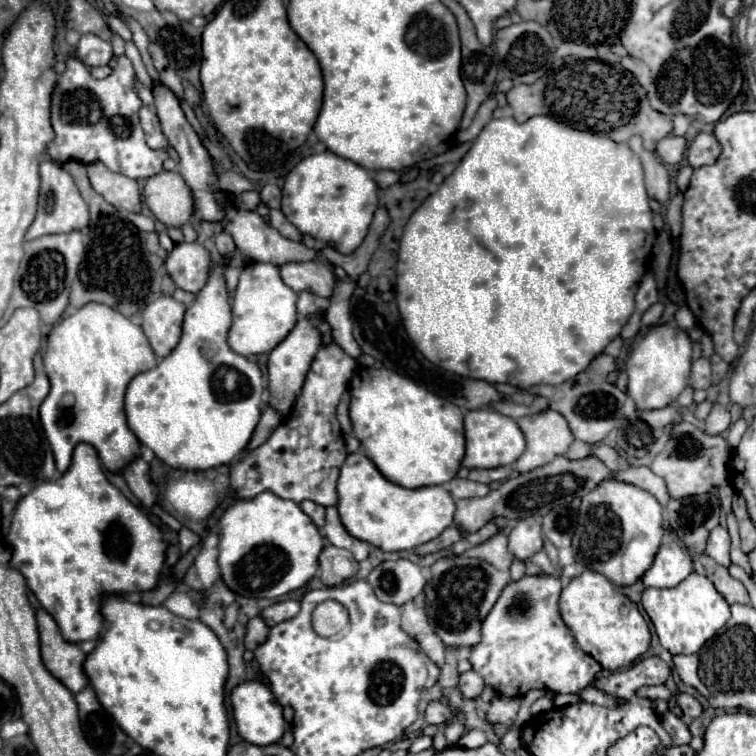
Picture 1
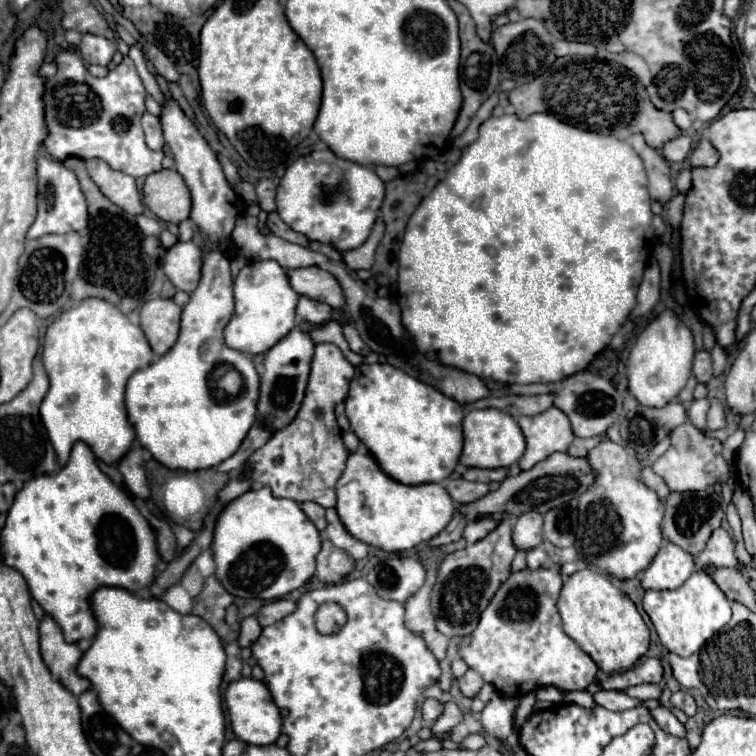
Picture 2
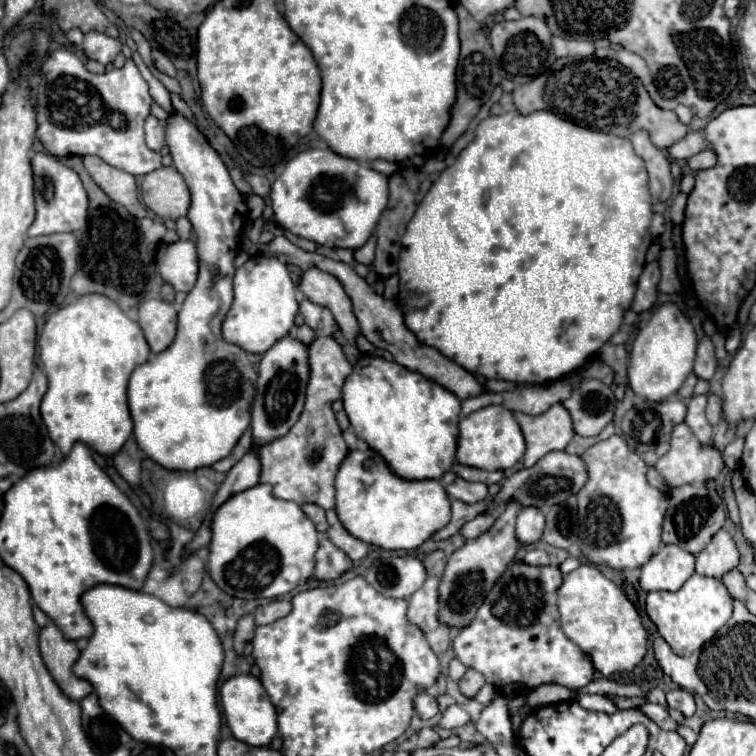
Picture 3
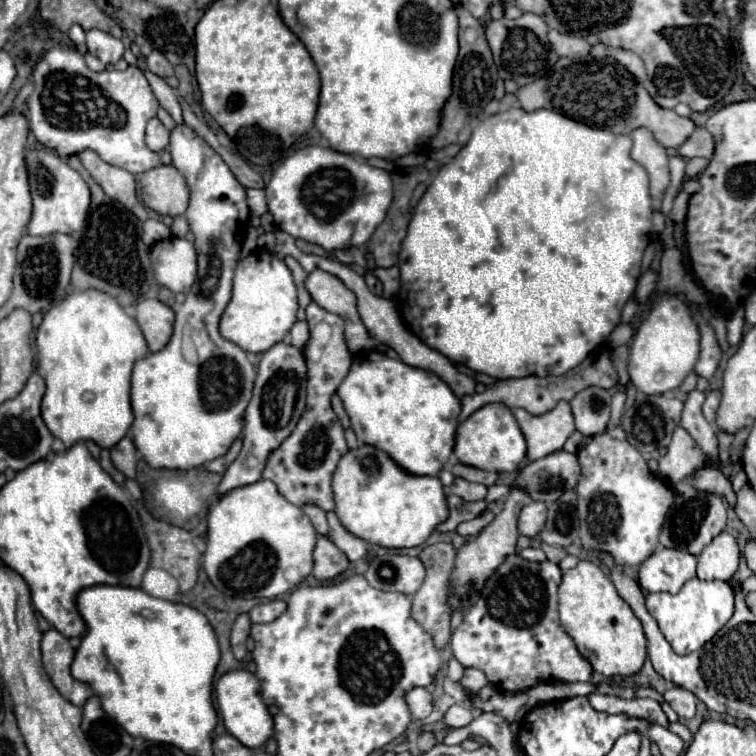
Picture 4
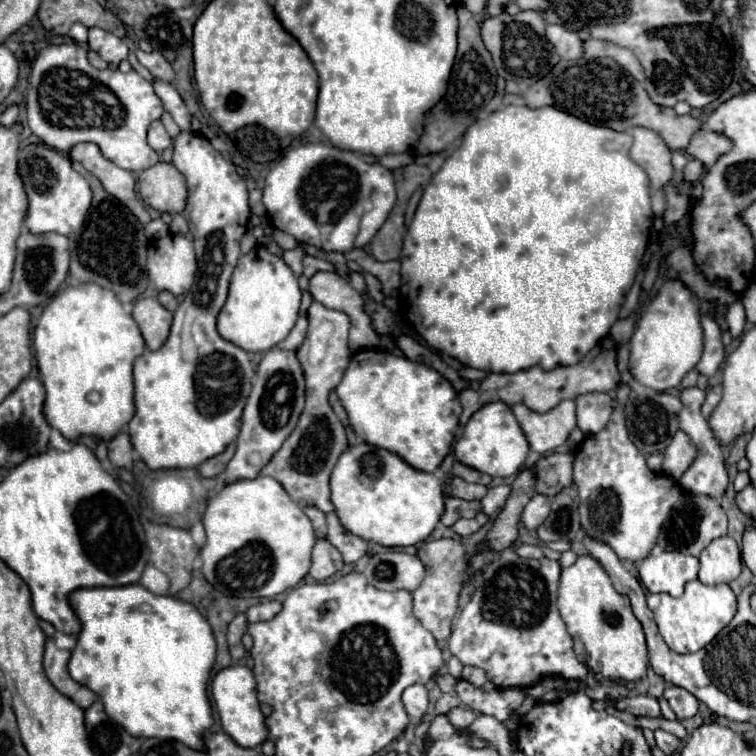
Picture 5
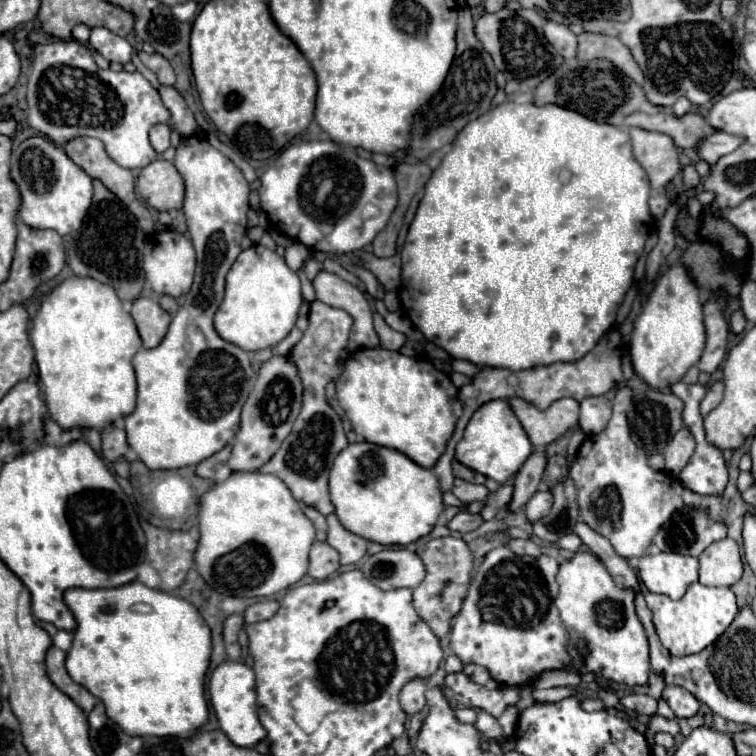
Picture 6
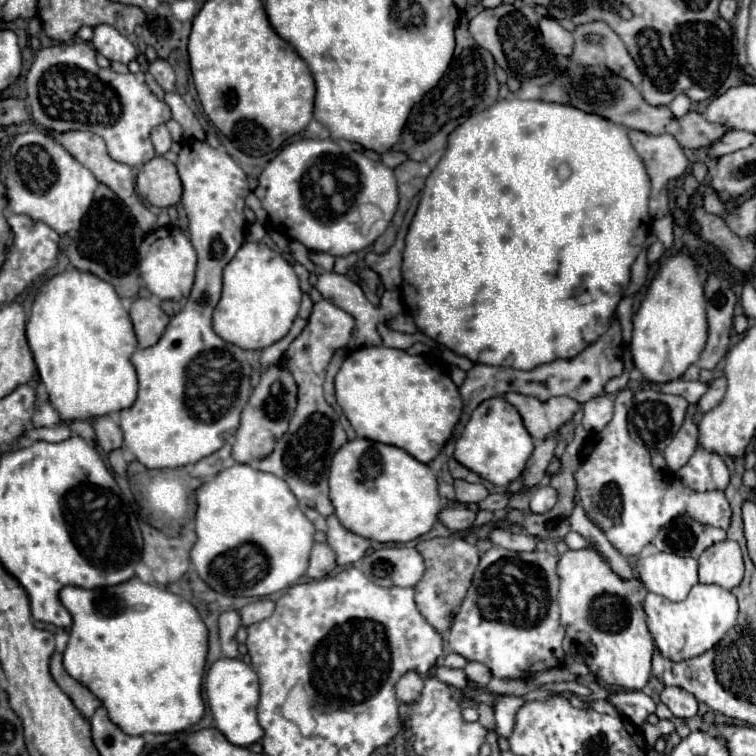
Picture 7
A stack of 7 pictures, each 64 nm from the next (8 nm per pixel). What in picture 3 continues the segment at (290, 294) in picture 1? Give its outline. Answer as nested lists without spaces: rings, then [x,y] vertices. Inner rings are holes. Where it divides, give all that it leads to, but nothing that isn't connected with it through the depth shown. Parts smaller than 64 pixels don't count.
[[[256,254],[236,270],[234,304],[222,324],[222,336],[226,342],[236,344],[246,352],[264,354],[274,342],[278,342],[290,332],[296,312],[296,286],[290,278],[288,266],[276,258]]]

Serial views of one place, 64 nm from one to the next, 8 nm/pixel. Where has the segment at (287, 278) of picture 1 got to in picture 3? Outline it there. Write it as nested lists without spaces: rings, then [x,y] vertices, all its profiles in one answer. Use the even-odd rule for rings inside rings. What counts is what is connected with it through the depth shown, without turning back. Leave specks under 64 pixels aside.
[[[310,268],[302,274],[302,278],[298,282],[298,290],[314,304],[330,308],[330,312],[334,314],[336,322],[340,324],[340,330],[344,332],[346,340],[354,346],[354,340],[356,340],[360,328],[358,328],[358,320],[352,312],[352,302],[346,296],[342,284],[332,274],[322,272],[318,268]]]

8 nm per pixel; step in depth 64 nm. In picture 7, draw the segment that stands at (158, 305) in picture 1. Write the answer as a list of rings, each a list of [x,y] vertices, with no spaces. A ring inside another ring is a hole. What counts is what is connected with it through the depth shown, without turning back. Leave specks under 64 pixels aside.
[[[136,298],[130,308],[130,318],[140,348],[154,346],[170,322],[170,316],[160,308],[158,302],[152,302],[152,298]]]

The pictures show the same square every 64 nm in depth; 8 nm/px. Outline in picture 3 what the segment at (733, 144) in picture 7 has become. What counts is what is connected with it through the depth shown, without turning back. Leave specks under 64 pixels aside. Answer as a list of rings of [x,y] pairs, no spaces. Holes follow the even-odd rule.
[[[688,132],[682,140],[678,140],[676,144],[672,144],[668,148],[668,154],[670,154],[672,160],[688,160],[696,152],[704,150],[706,146],[708,146],[708,142],[704,140],[702,132]]]

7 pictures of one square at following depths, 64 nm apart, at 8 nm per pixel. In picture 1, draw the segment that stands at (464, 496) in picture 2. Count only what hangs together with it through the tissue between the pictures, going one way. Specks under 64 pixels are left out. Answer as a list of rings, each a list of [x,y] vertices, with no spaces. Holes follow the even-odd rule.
[[[454,478],[448,484],[444,484],[444,488],[456,498],[474,498],[474,496],[486,496],[490,492],[490,488],[486,484],[480,482],[472,482],[472,480],[464,480],[464,478]]]

